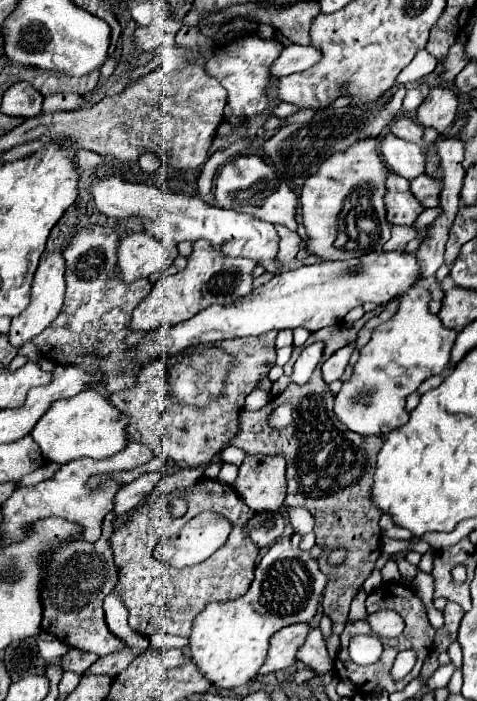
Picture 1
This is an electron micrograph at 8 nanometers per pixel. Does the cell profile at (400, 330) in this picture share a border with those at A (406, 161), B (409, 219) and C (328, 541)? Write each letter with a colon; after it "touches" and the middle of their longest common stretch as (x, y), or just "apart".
A: apart
B: apart
C: touches (347, 427)

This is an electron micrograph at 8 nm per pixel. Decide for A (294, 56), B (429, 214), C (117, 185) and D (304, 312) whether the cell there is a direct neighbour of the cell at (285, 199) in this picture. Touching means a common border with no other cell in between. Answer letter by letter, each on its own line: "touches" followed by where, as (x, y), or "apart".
A: apart
B: apart
C: touches (243, 212)
D: apart

